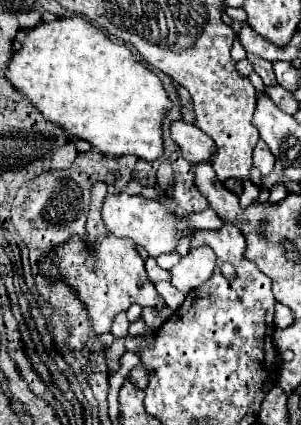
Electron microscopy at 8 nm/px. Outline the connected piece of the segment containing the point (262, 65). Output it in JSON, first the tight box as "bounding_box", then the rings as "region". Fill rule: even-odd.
{"bounding_box":[248,55,276,87],"region":[[[248,55],[248,61],[252,63],[252,67],[254,67],[254,71],[262,77],[262,81],[264,81],[264,85],[266,87],[270,87],[270,85],[276,85],[276,77],[274,77],[274,71],[272,71],[272,63],[270,61],[266,61],[266,59],[262,59],[262,57],[258,57],[258,55]]]}

